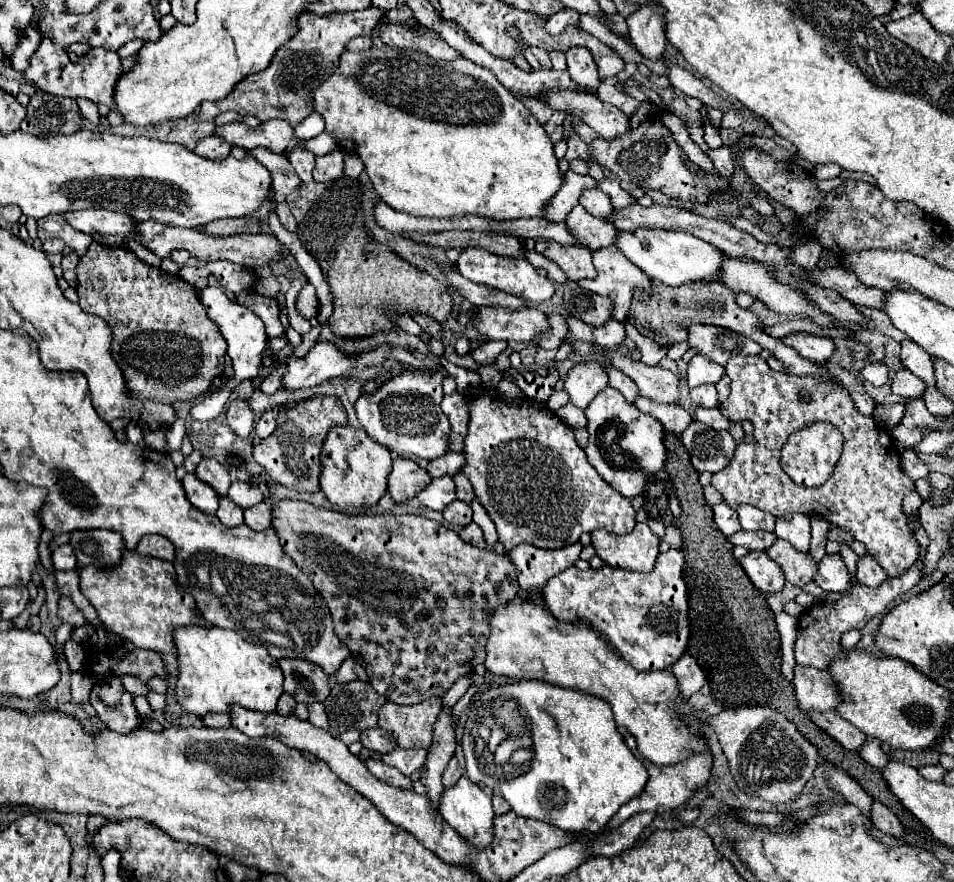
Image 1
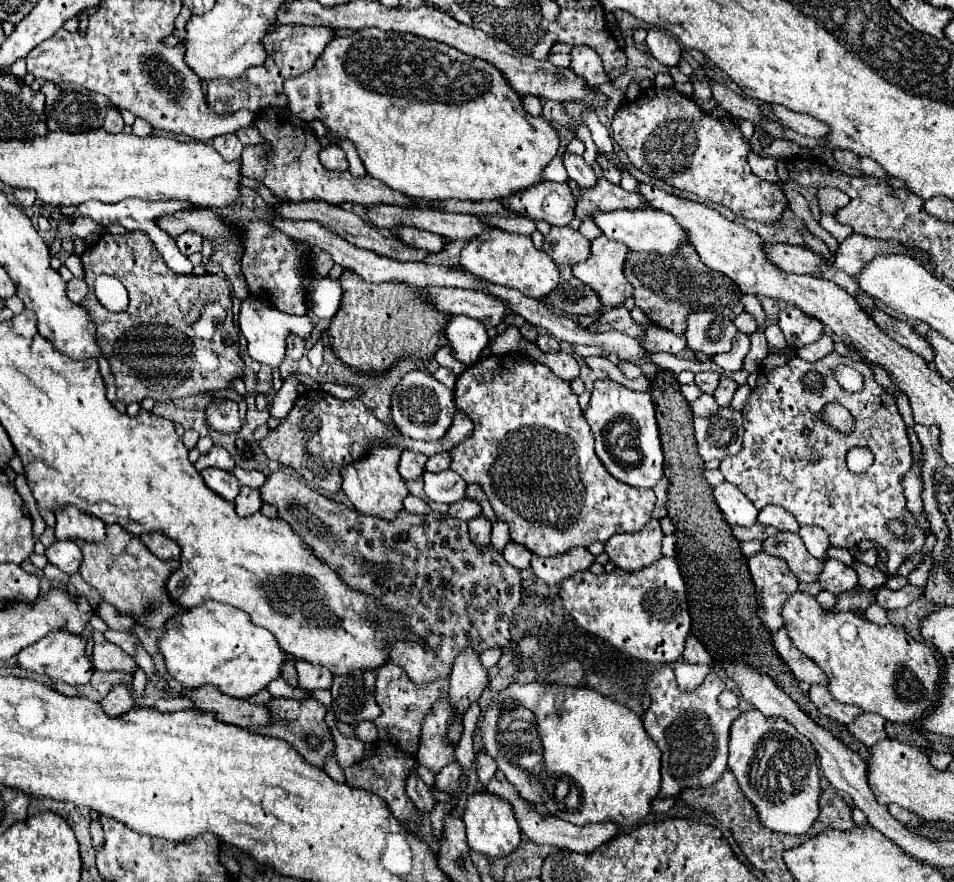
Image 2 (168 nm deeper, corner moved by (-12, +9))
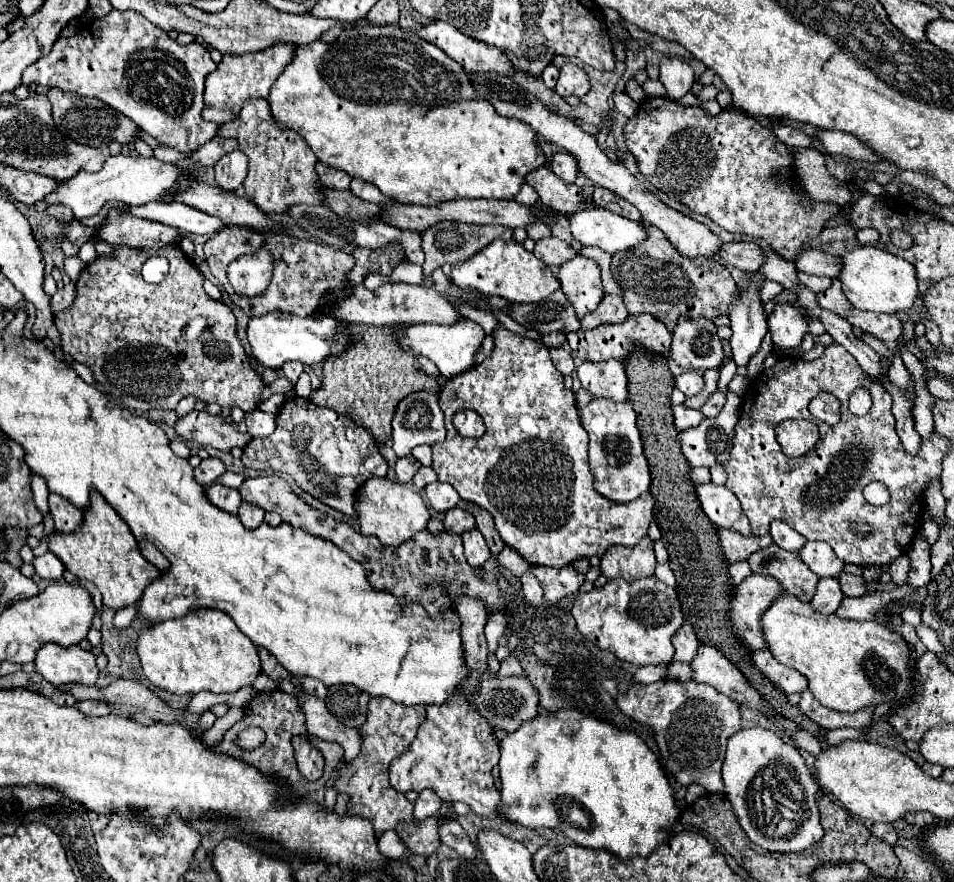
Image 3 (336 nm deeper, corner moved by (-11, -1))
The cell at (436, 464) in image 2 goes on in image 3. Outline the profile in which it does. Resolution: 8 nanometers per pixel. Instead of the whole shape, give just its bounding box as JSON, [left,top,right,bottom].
[413,467,437,491]

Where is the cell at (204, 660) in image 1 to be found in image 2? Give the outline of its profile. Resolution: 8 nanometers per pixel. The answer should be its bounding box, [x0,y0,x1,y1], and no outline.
[158,601,288,697]

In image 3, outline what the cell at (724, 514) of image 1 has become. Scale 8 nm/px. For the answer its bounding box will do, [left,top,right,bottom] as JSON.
[695,483,751,535]

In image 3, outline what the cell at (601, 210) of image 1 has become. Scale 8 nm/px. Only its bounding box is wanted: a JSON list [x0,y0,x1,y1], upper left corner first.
[551,153,577,183]

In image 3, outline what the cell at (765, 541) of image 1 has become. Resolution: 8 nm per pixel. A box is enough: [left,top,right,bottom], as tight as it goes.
[717,527,763,563]

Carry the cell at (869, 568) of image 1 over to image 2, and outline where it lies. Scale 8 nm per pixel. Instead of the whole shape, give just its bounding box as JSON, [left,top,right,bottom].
[852,563,888,589]

